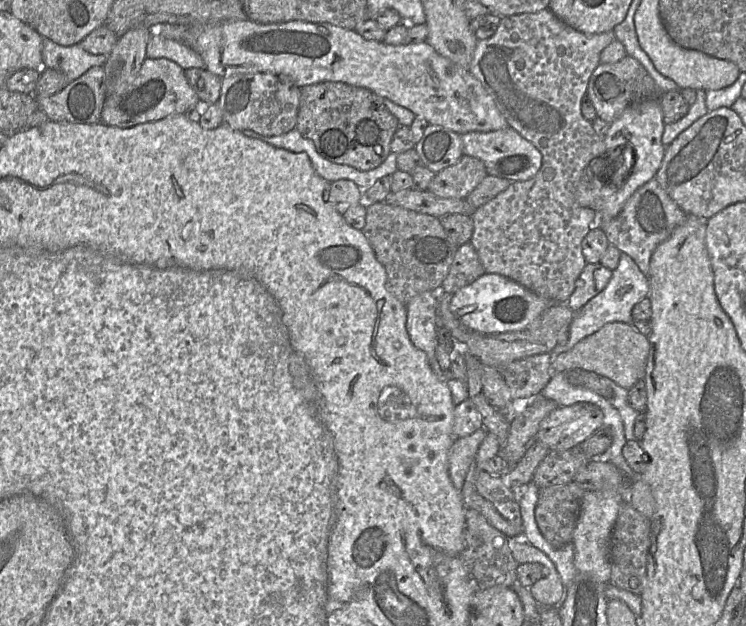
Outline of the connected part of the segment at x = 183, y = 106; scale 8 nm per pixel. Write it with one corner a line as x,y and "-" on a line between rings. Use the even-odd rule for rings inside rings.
147,58
132,82
124,89
107,95
101,123
112,127
131,128
171,115
184,114
188,109
194,108
198,101
199,97
180,65
167,58

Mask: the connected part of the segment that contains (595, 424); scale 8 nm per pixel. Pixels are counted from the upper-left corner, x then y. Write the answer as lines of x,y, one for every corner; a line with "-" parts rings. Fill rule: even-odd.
594,404
558,406
540,423
536,441
551,450
566,450
585,441
602,425
603,413

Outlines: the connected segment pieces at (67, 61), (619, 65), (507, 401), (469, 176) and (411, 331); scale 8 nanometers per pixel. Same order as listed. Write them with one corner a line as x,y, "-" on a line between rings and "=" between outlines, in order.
43,38
43,67
61,72
68,82
77,79
92,67
103,67
107,56
92,54
79,44
62,46
48,38
=
628,54
617,62
600,63
591,74
587,86
587,97
597,116
609,123
617,119
629,105
646,99
660,99
663,93
644,66
=
482,366
481,383
484,396
509,423
521,409
532,404
526,399
512,399
509,387
497,368
=
464,155
456,164
437,172
427,191
442,198
465,199
486,176
481,160
=
426,291
415,296
407,305
406,329
416,348
423,351
433,371
443,376
436,359
437,305
439,294

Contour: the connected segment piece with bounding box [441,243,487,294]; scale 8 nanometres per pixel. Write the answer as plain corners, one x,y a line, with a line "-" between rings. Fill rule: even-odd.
470,243
461,244
457,248
449,272
441,285
442,292
453,294
485,273
487,272
474,247

